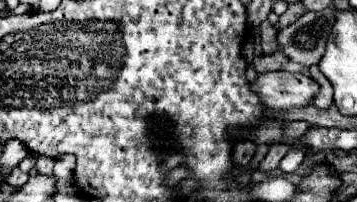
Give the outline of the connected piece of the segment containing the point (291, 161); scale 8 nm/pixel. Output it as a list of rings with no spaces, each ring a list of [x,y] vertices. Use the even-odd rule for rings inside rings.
[[[288,150],[288,154],[282,158],[280,162],[280,170],[286,174],[292,174],[304,160],[304,152],[302,150]]]

